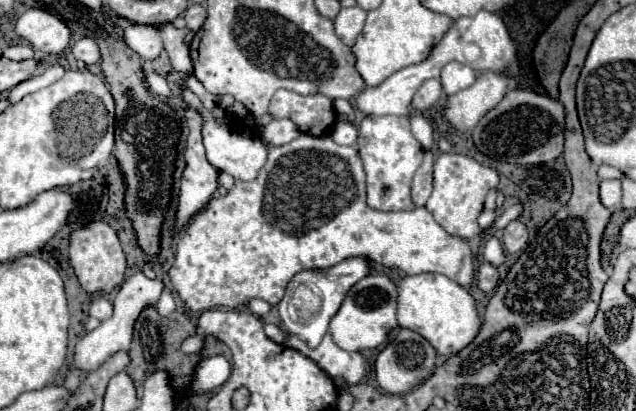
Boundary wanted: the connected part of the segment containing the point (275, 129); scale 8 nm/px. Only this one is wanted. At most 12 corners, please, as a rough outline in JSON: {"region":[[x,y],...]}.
{"region":[[274,119],[264,127],[264,141],[272,147],[300,135],[292,119]]}

